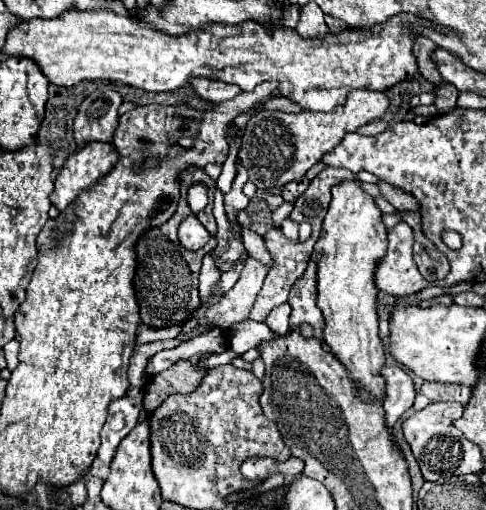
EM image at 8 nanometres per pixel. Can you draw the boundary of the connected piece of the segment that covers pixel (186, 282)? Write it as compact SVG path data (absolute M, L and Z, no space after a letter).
M185 169L179 175L179 185L181 185L181 199L179 199L179 207L173 213L173 217L161 227L153 227L147 229L137 245L135 245L135 255L137 255L137 271L135 271L135 295L139 299L139 315L141 321L145 325L149 325L151 329L159 329L159 327L175 327L181 325L183 321L187 321L197 309L199 309L199 271L201 271L201 261L203 257L213 249L215 239L209 241L209 245L205 245L199 251L189 251L179 243L177 237L177 229L181 225L181 221L185 217L191 215L191 207L187 205L187 189L189 189L189 181L203 181L205 185L215 185L215 181L203 171L203 169Z

